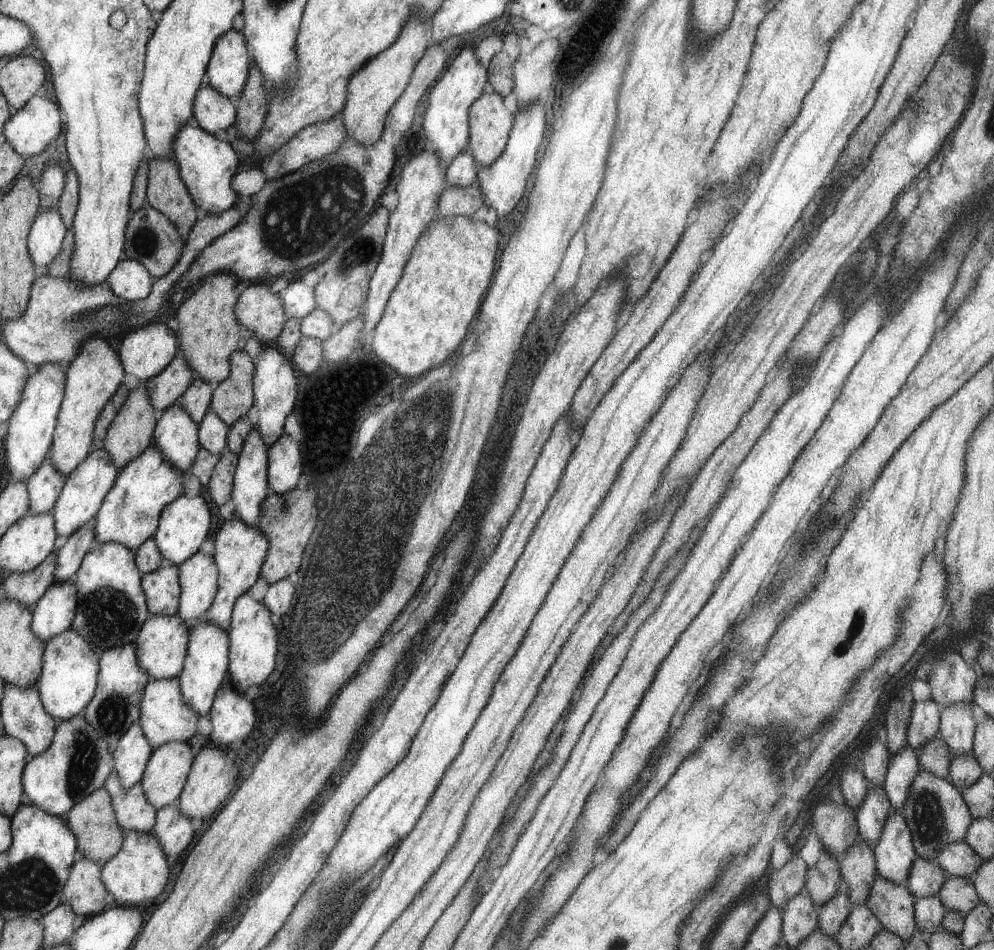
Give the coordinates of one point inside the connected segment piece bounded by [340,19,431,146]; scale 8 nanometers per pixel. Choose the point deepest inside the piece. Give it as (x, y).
(372, 92)

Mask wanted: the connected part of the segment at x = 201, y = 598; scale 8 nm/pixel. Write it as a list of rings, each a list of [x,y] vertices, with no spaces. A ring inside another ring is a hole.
[[[201,550],[179,567],[179,583],[182,585],[182,594],[179,596],[178,616],[185,620],[189,627],[193,627],[206,615],[207,610],[215,600],[219,590],[219,567],[212,556]]]

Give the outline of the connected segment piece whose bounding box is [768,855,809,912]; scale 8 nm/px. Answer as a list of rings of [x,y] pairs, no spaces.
[[[792,856],[791,860],[782,868],[770,874],[769,899],[771,906],[782,909],[786,903],[798,893],[804,893],[808,866],[800,856]]]

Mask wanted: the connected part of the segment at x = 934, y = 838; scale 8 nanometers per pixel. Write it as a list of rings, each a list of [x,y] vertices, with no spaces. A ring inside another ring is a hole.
[[[922,770],[916,775],[911,793],[908,794],[907,801],[899,812],[906,819],[917,856],[934,863],[942,848],[950,843],[965,842],[973,821],[960,790],[951,781]]]

